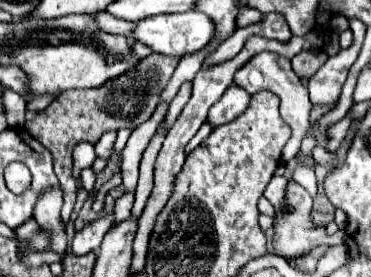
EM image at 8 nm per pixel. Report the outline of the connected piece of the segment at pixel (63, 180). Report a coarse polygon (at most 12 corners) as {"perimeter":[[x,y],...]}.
{"perimeter":[[151,54],[93,90],[65,90],[27,132],[55,160],[67,226],[71,152],[151,118],[179,60]]}

